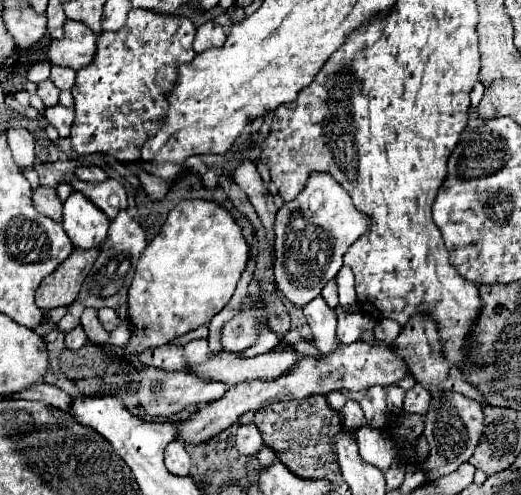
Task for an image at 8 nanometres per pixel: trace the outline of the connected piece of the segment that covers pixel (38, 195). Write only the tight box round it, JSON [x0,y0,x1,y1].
[32,187,62,221]

